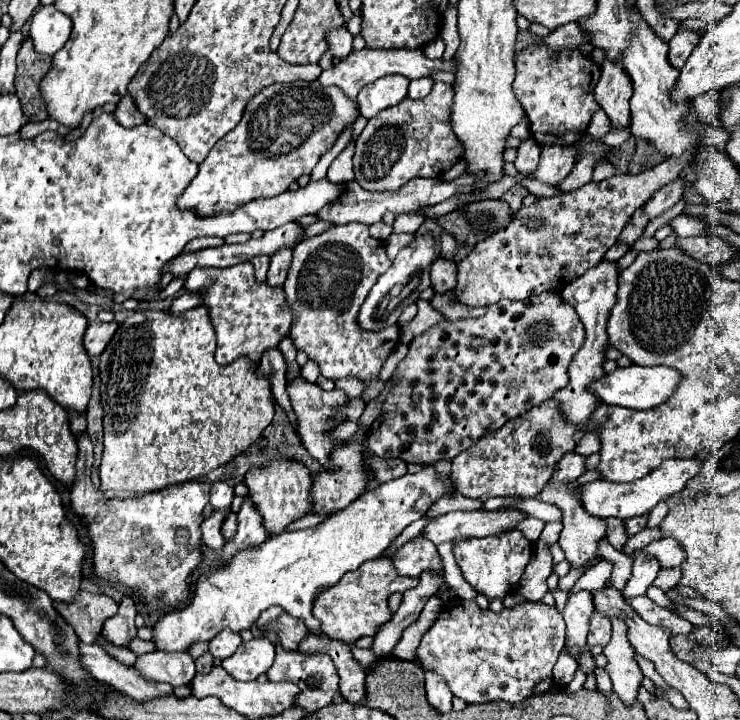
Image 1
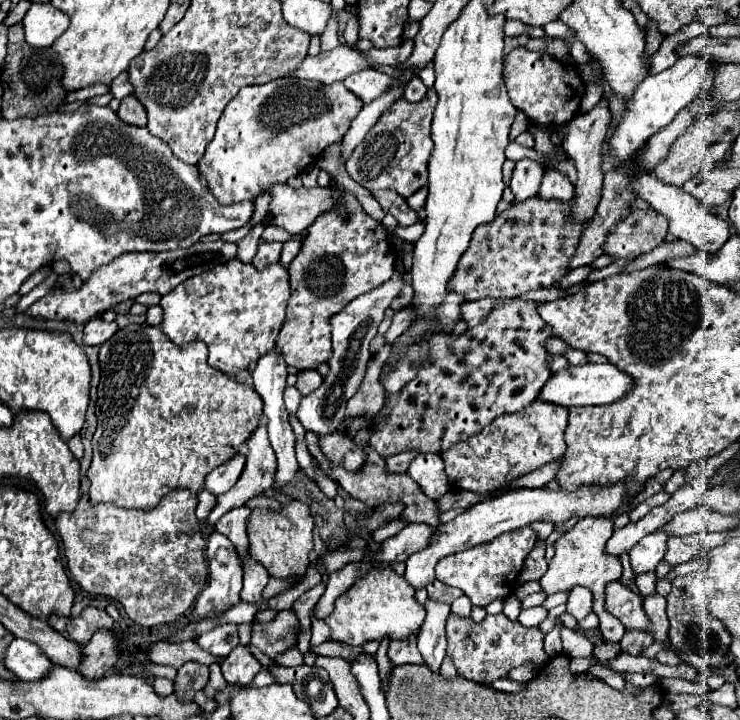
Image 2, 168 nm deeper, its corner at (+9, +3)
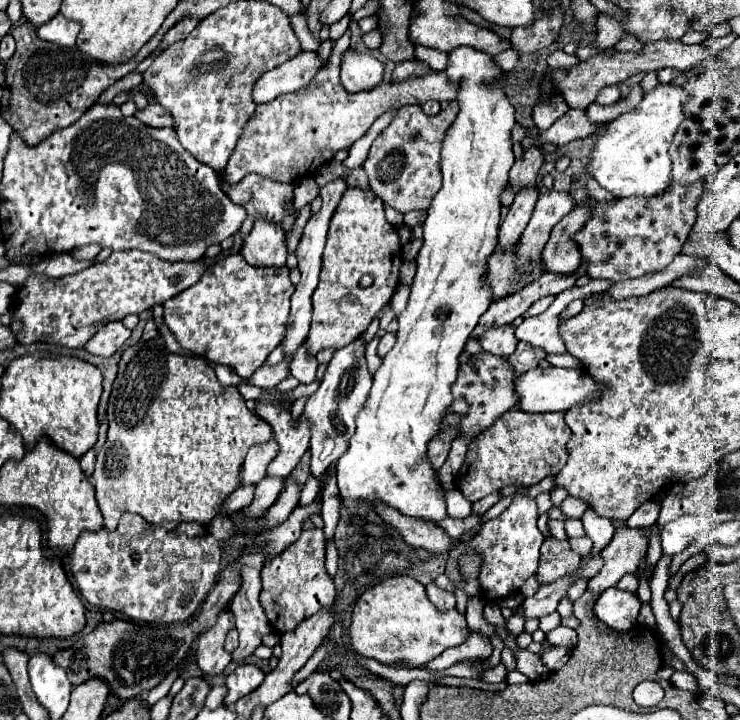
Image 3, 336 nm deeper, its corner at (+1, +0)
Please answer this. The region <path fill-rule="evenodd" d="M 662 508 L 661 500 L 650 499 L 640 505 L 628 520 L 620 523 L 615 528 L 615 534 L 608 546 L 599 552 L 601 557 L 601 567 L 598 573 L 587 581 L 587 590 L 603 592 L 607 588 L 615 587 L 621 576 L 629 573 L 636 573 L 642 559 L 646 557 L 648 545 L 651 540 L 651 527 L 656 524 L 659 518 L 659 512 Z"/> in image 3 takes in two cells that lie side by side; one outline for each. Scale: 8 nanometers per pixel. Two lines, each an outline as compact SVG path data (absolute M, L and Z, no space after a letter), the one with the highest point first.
M650 499L640 505L628 520L624 521L624 525L630 528L652 527L659 518L659 512L662 508L661 500Z
M620 523L615 528L615 534L608 546L599 552L601 557L601 567L598 573L587 581L587 590L603 592L607 588L615 587L621 576L629 573L636 573L642 559L646 557L648 545L651 540L651 527L630 528Z

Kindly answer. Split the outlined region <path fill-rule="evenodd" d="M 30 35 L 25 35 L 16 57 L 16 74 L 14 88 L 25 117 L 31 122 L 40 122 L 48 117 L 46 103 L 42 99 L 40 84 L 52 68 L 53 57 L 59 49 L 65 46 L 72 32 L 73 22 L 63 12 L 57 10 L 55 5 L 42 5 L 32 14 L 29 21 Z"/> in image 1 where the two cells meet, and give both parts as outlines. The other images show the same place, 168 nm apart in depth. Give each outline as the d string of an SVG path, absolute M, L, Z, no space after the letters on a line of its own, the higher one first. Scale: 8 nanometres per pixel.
M42 5L29 21L30 39L38 54L54 56L65 46L72 32L73 22L55 5Z
M30 35L23 37L16 57L14 88L23 114L31 122L40 122L48 117L40 84L52 63L53 57L37 53Z

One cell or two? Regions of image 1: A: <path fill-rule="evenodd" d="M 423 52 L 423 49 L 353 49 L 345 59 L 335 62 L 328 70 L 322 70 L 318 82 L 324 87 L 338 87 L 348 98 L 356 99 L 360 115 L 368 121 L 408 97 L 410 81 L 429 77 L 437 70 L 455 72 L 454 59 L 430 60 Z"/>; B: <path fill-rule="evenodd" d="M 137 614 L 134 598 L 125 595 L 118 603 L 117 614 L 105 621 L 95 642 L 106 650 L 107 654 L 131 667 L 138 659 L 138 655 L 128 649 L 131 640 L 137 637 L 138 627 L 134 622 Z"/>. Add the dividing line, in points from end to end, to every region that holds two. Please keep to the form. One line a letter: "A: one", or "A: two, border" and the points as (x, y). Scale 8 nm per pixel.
A: two, border (409, 81), (399, 73), (387, 74), (367, 83), (358, 92), (356, 98)
B: two, border (100, 635), (114, 645), (127, 648)

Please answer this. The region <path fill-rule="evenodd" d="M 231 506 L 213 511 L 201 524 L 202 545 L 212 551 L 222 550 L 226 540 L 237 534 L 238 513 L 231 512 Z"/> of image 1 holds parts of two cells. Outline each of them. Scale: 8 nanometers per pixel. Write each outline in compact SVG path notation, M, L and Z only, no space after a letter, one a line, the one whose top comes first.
M229 505L229 507L214 510L211 516L204 519L200 527L202 532L202 545L205 545L207 549L212 551L222 550L226 541L223 535L221 535L222 521L230 514L231 509Z
M230 512L226 519L222 521L221 535L225 540L232 540L233 536L237 534L238 529L238 513Z

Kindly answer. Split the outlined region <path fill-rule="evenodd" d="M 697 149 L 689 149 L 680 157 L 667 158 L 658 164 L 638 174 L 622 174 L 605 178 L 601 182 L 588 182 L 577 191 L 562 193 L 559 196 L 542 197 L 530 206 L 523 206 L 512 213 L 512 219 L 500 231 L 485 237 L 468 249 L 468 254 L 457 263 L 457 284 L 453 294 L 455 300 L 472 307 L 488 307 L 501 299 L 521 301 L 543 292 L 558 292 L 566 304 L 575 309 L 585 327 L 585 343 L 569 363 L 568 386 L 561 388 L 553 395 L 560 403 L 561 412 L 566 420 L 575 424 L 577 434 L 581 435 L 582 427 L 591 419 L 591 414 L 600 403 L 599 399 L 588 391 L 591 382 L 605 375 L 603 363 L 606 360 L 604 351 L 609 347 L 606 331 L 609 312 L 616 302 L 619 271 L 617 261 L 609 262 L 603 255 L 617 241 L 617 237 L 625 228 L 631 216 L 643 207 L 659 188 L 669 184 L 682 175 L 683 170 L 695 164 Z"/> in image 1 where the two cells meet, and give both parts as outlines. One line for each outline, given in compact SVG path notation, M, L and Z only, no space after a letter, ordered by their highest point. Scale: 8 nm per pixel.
M689 149L680 157L667 158L662 164L635 176L627 173L605 178L601 182L588 182L577 191L551 198L542 197L530 206L521 207L512 213L509 224L468 249L468 254L457 263L457 284L452 290L455 300L467 306L488 307L501 299L521 301L543 292L561 293L565 286L602 262L605 252L616 243L617 237L639 207L643 207L659 188L680 177L685 168L695 164L696 151Z
M602 260L597 266L589 269L583 276L574 280L563 288L560 296L566 304L571 305L575 309L577 315L585 327L585 343L579 349L579 352L573 357L569 363L568 386L561 388L553 395L554 400L560 403L561 412L566 420L575 424L577 434L581 435L582 427L591 419L591 414L596 406L600 403L599 399L588 391L591 382L605 375L603 371L603 363L606 360L604 351L609 347L606 331L607 319L609 312L616 302L616 294L618 290L619 271L617 261L609 262Z

